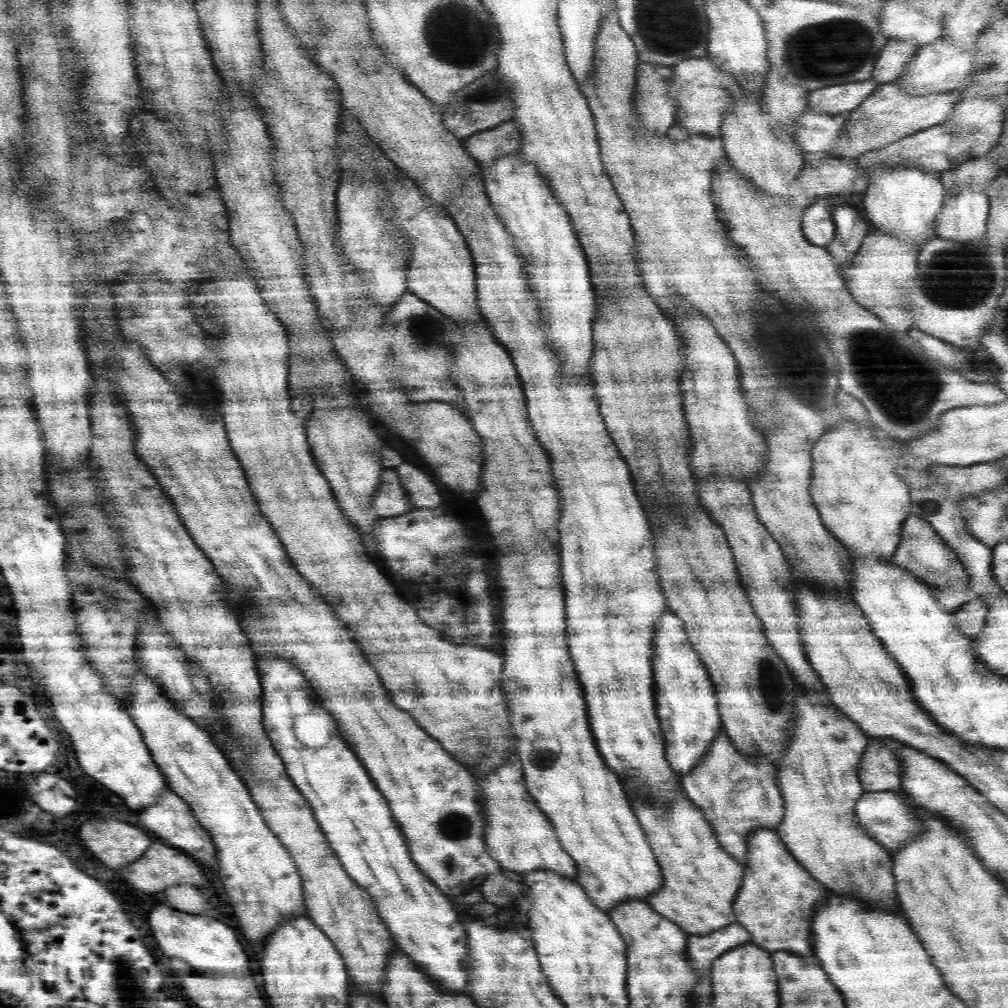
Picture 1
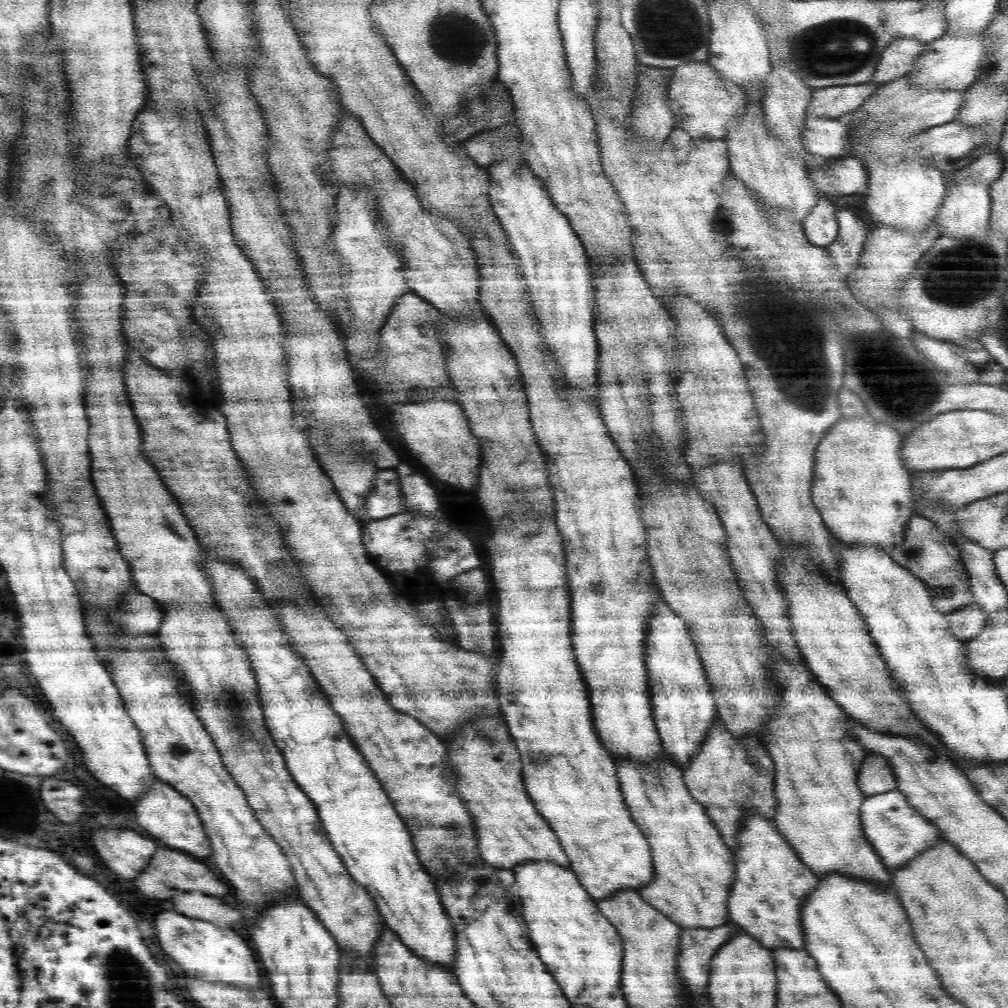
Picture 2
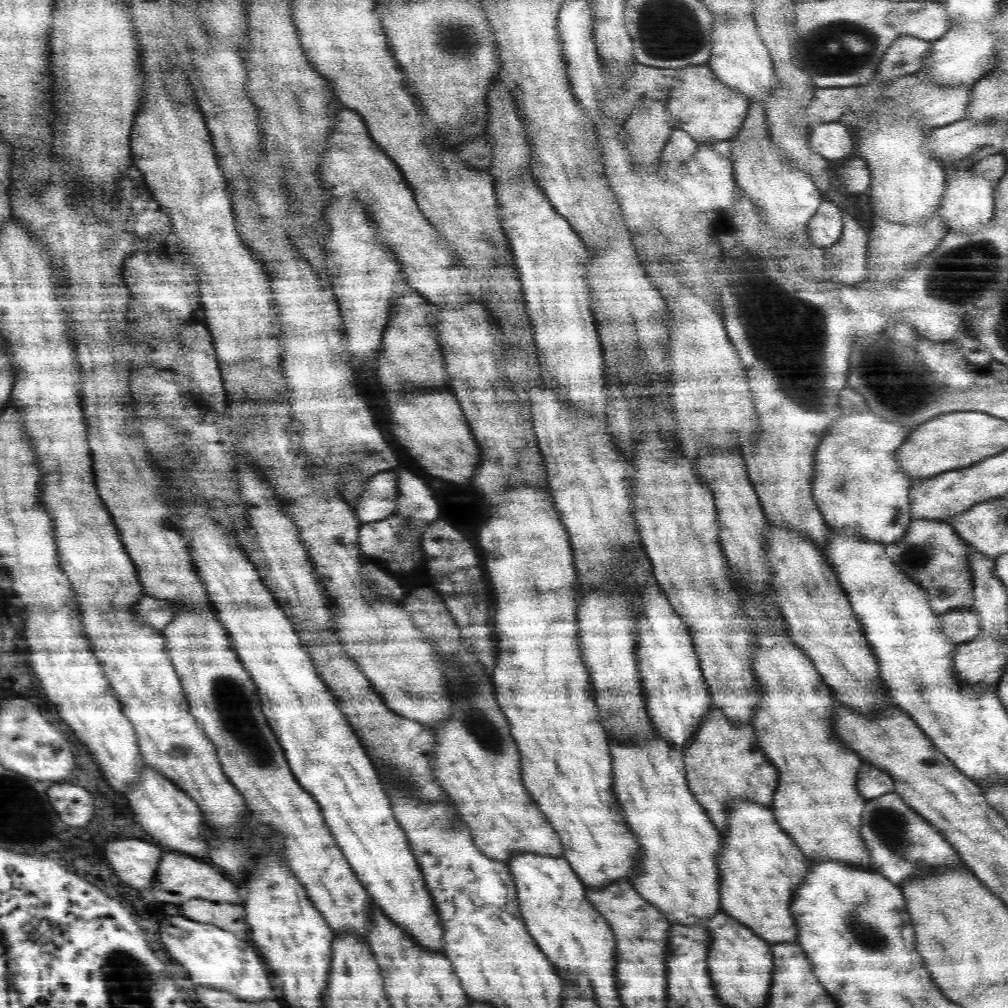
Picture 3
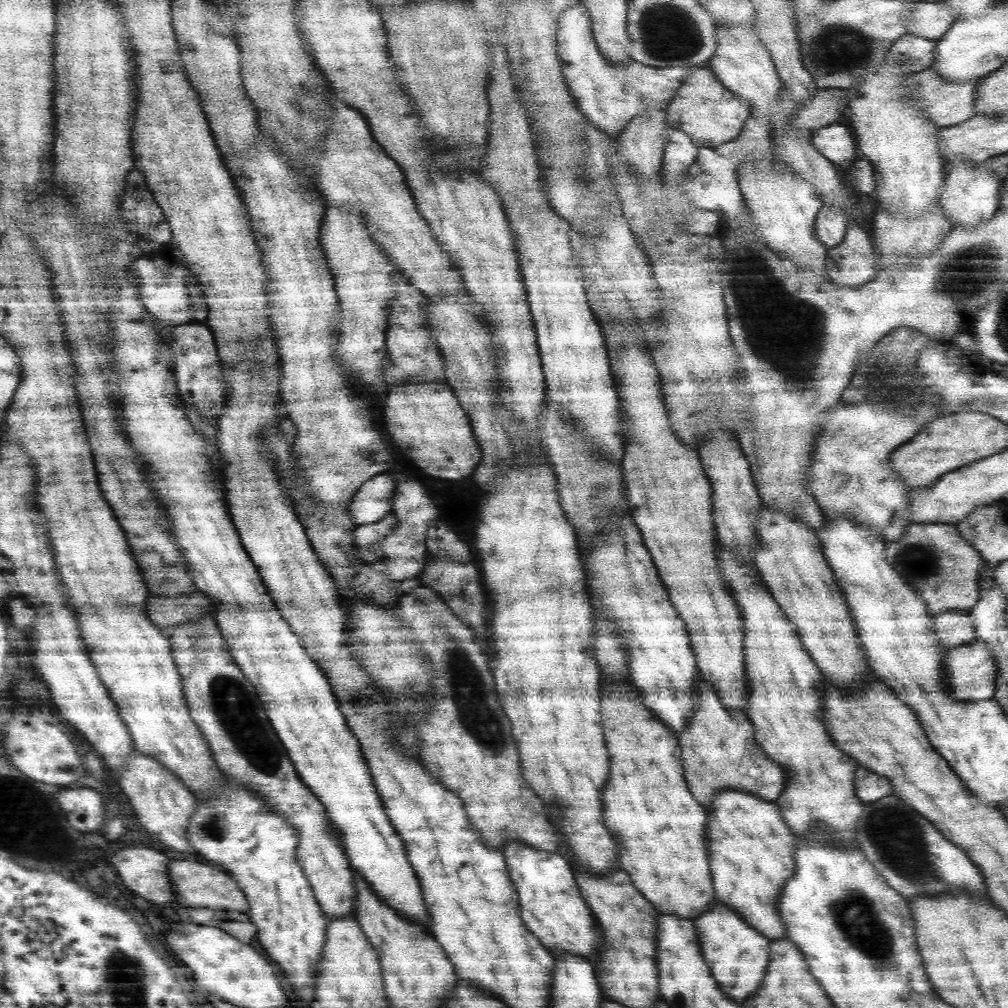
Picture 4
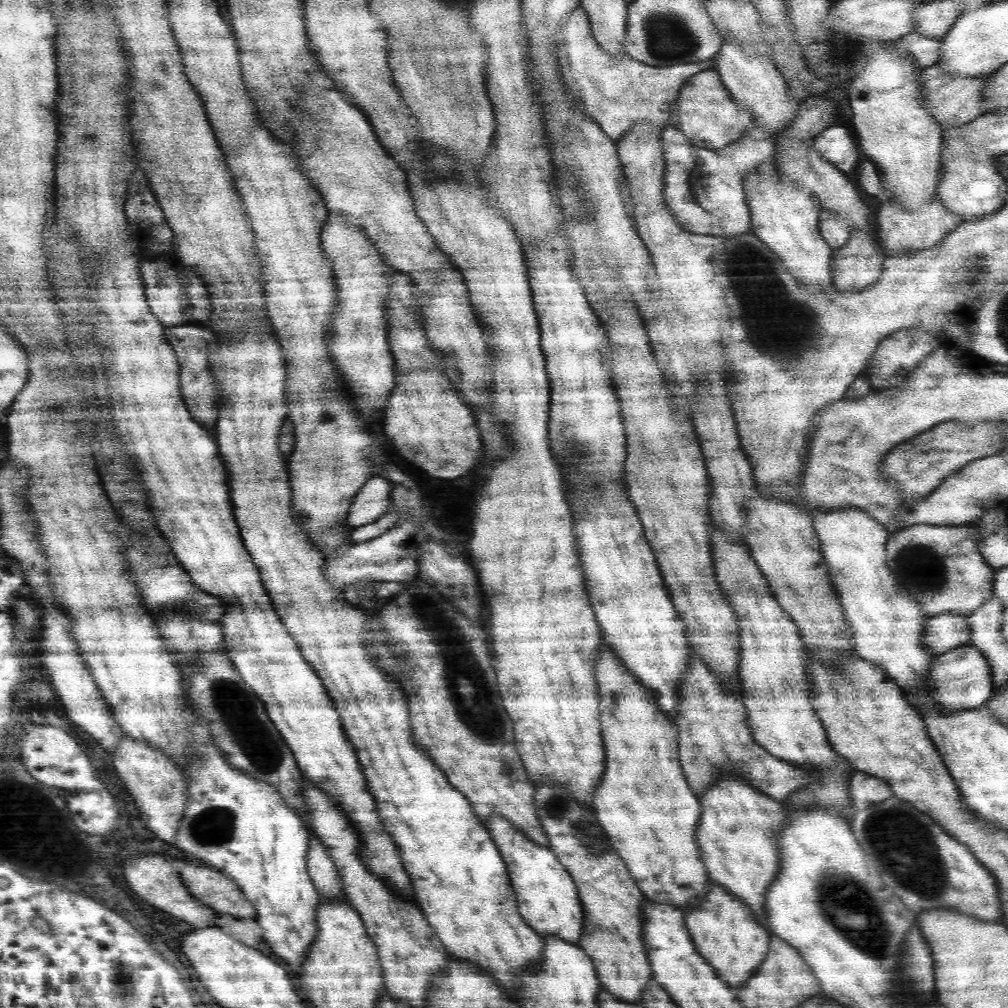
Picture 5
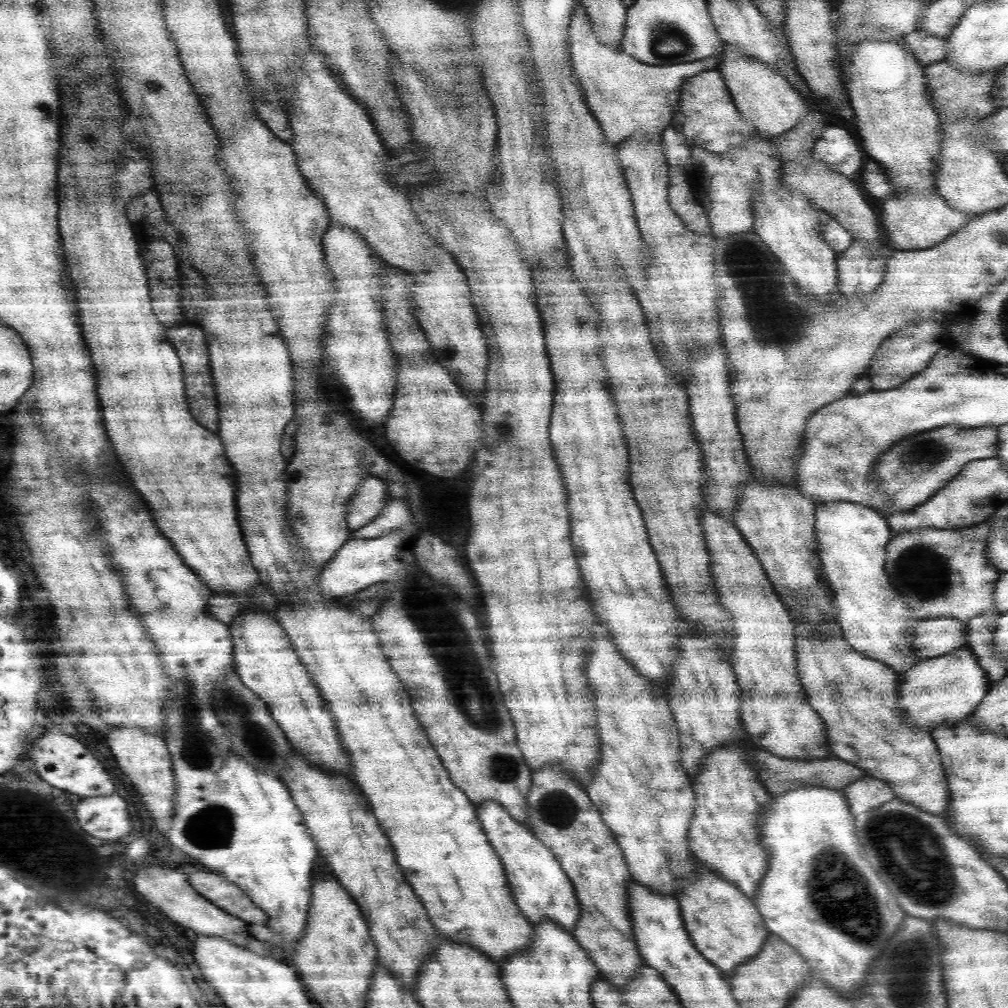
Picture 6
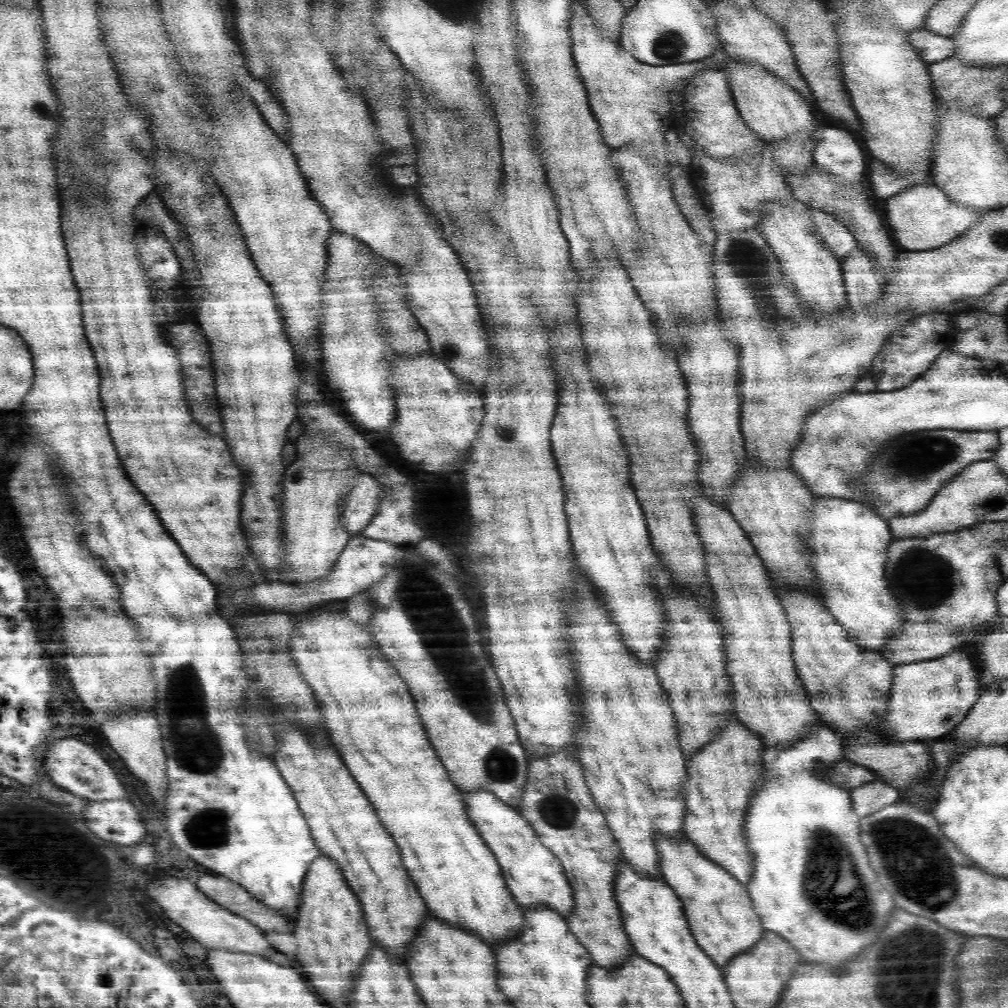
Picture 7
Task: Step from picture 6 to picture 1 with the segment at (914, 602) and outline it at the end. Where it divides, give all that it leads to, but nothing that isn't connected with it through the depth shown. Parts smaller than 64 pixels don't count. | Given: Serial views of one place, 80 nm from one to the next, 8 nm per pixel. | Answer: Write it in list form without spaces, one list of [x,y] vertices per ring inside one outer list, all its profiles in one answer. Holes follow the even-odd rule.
[[[914,514],[905,521],[900,532],[900,544],[889,562],[906,569],[912,576],[930,587],[934,598],[946,611],[954,612],[974,598],[970,576],[958,555],[946,544],[930,523]]]

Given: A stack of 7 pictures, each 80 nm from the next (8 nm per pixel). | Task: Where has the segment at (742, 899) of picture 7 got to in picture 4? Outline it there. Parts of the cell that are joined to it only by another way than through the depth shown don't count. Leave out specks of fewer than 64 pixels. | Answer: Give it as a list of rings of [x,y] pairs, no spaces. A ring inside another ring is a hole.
[[[717,898],[712,909],[701,915],[693,923],[697,927],[701,953],[710,967],[712,977],[730,1000],[744,1005],[761,988],[760,984],[767,975],[772,940],[744,922],[743,918],[738,918],[738,913],[734,914],[728,905],[722,906]]]

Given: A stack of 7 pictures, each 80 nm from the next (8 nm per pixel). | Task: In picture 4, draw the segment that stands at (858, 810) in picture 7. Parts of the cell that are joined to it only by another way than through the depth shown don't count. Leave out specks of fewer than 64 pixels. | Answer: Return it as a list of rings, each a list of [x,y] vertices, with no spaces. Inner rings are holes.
[[[858,766],[854,780],[856,797],[862,803],[872,803],[893,794],[893,787],[886,776]]]

